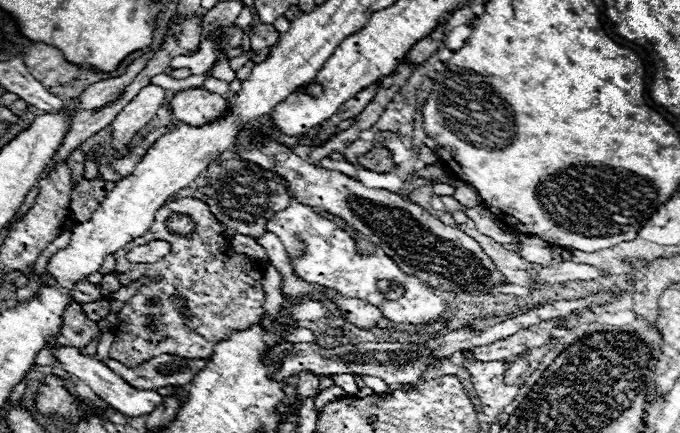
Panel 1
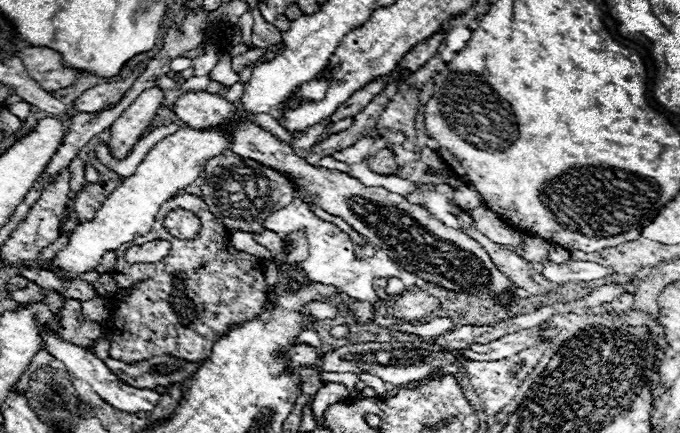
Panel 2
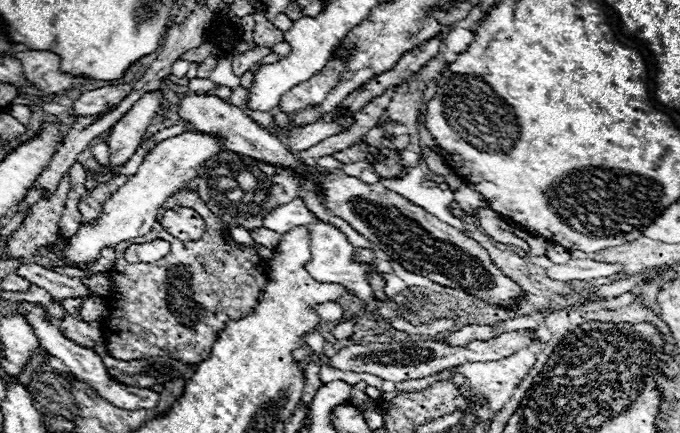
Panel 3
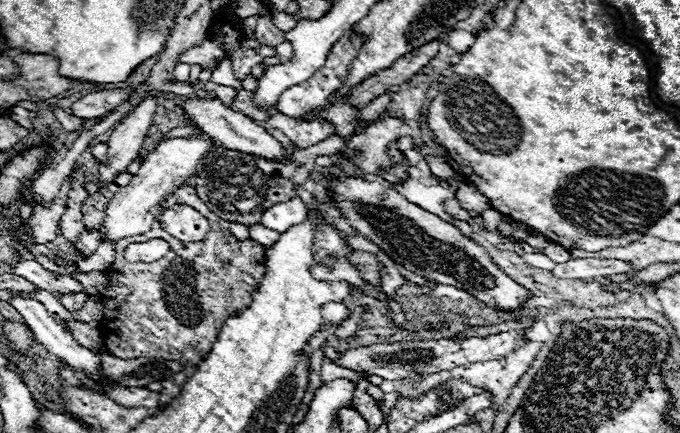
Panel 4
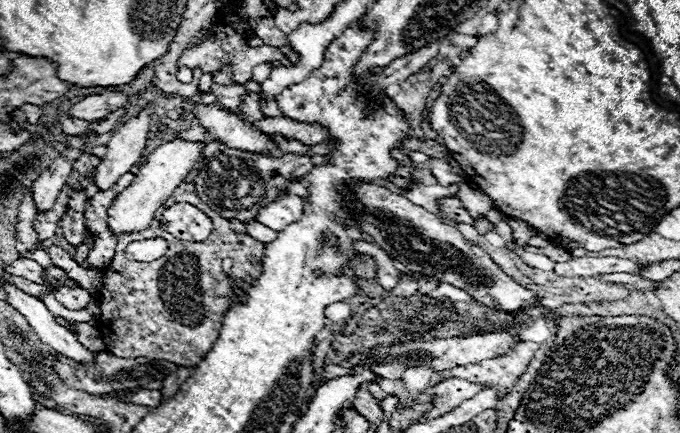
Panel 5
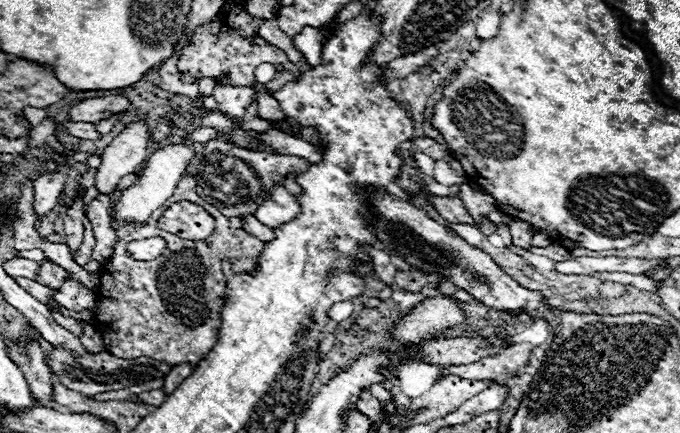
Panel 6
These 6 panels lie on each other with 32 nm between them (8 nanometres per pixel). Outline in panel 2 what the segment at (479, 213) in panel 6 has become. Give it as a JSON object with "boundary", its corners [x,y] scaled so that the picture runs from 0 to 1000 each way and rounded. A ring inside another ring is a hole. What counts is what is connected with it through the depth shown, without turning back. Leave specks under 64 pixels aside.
{"boundary":[[[679,425],[676,434],[671,434],[668,439],[668,467],[679,480],[679,485],[697,485],[697,480],[703,480],[703,476],[712,476],[712,462],[709,462],[709,453],[694,434],[694,430],[685,430],[685,425]]]}

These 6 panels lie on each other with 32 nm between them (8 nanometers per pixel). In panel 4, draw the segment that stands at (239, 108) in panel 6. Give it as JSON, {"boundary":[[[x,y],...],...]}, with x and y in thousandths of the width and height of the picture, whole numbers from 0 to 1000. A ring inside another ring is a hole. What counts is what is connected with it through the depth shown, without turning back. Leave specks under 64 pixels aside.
{"boundary":[[[293,185],[284,194],[284,203],[287,210],[297,206],[315,212],[318,226],[321,226],[326,240],[335,240],[338,249],[344,245],[344,226],[347,226],[347,217],[350,217],[350,203],[341,203],[341,199],[324,199],[324,194],[315,194],[315,189],[310,187],[299,194]]]}

